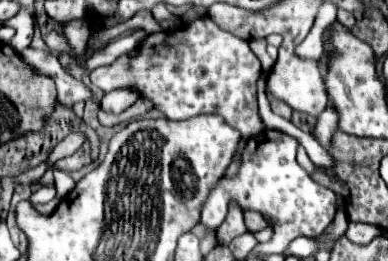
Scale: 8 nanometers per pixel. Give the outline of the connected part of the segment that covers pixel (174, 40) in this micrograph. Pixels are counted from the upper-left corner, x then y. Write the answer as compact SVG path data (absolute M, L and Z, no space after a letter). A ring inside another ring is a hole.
M202 17L202 19L194 19L180 31L160 31L148 35L140 45L138 57L128 59L126 55L122 55L112 65L94 69L90 73L90 81L106 93L120 87L132 87L142 97L152 99L154 107L160 109L172 121L190 119L202 113L218 113L232 127L236 127L244 139L250 139L260 131L264 131L264 123L258 115L258 103L256 103L258 75L260 75L260 61L250 51L248 41L238 39L236 35L220 29L220 25L216 25L210 17Z

